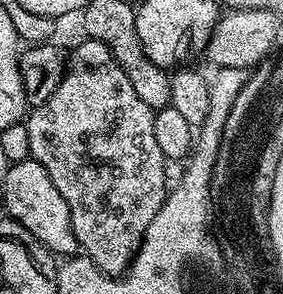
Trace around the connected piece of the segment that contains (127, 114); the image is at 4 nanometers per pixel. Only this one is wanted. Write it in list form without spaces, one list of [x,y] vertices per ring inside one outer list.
[[[89,38],[83,39],[83,41],[72,52],[69,51],[65,74],[59,82],[58,88],[42,105],[35,107],[27,115],[26,125],[30,132],[30,157],[38,164],[42,164],[42,168],[46,168],[46,172],[50,172],[50,180],[54,180],[54,188],[58,188],[58,192],[62,192],[62,200],[66,200],[66,208],[70,208],[70,224],[76,237],[77,247],[83,251],[88,261],[96,265],[97,270],[101,270],[104,274],[120,276],[127,271],[132,261],[141,253],[146,228],[150,228],[150,220],[154,220],[154,216],[158,216],[164,198],[167,196],[166,159],[162,156],[162,148],[158,148],[158,140],[154,137],[154,112],[148,104],[139,99],[139,95],[135,93],[130,80],[126,77],[126,72],[123,72],[121,66],[114,60],[113,53],[101,41]]]

